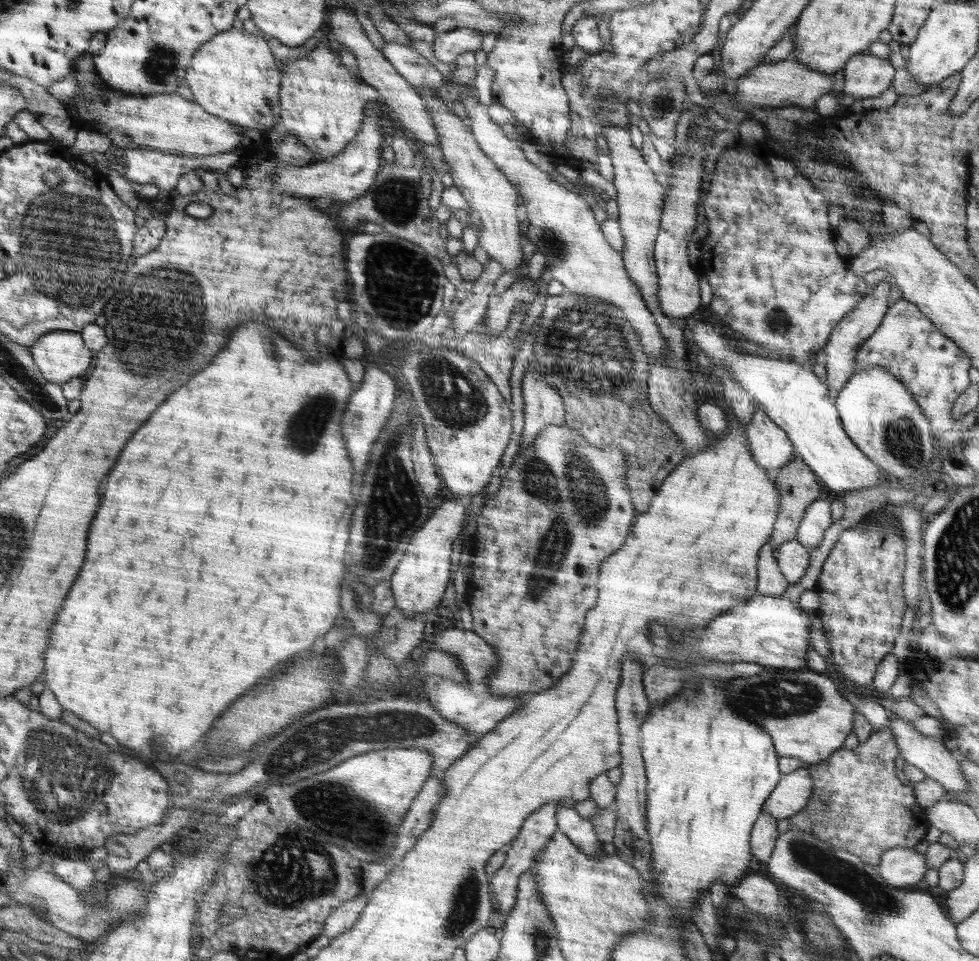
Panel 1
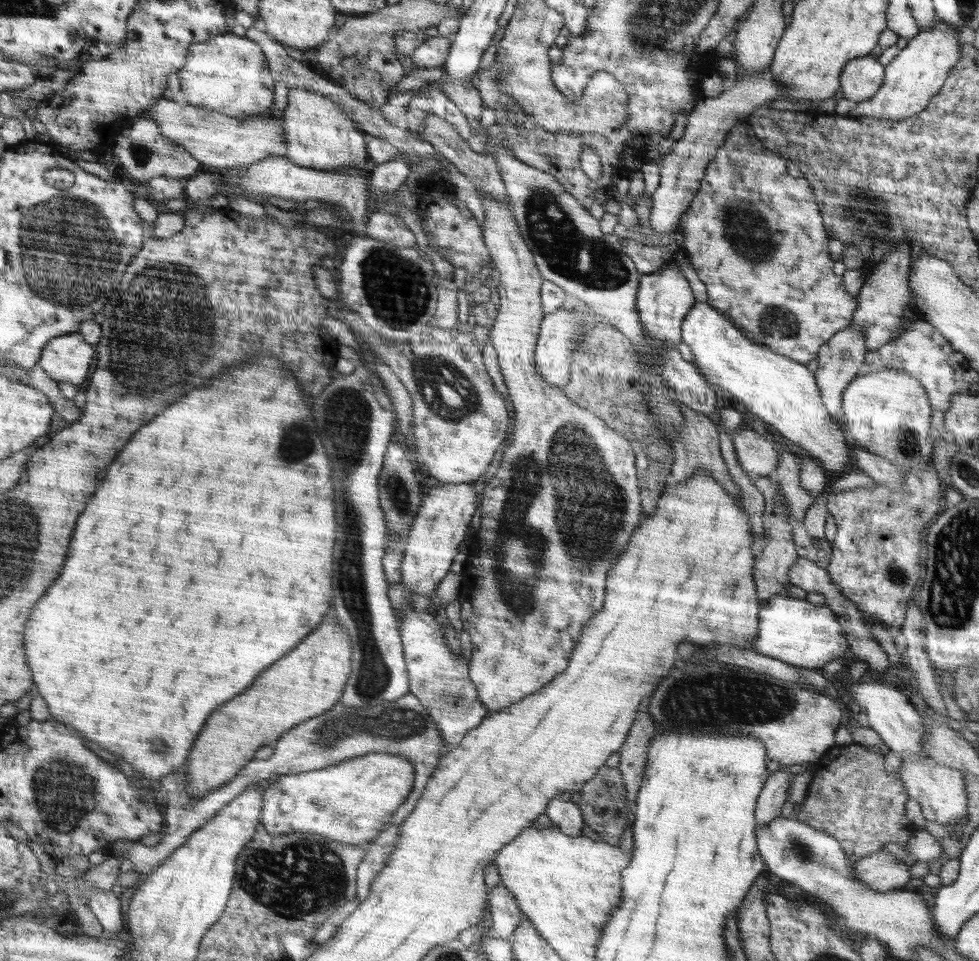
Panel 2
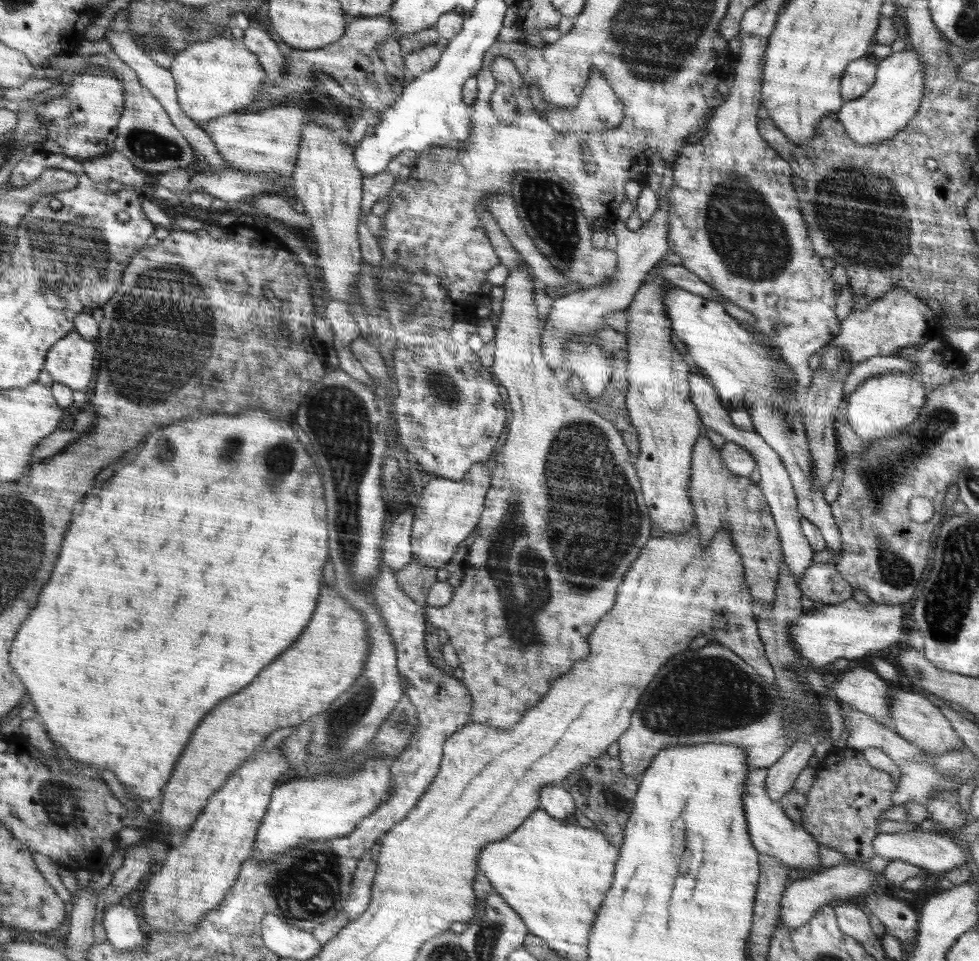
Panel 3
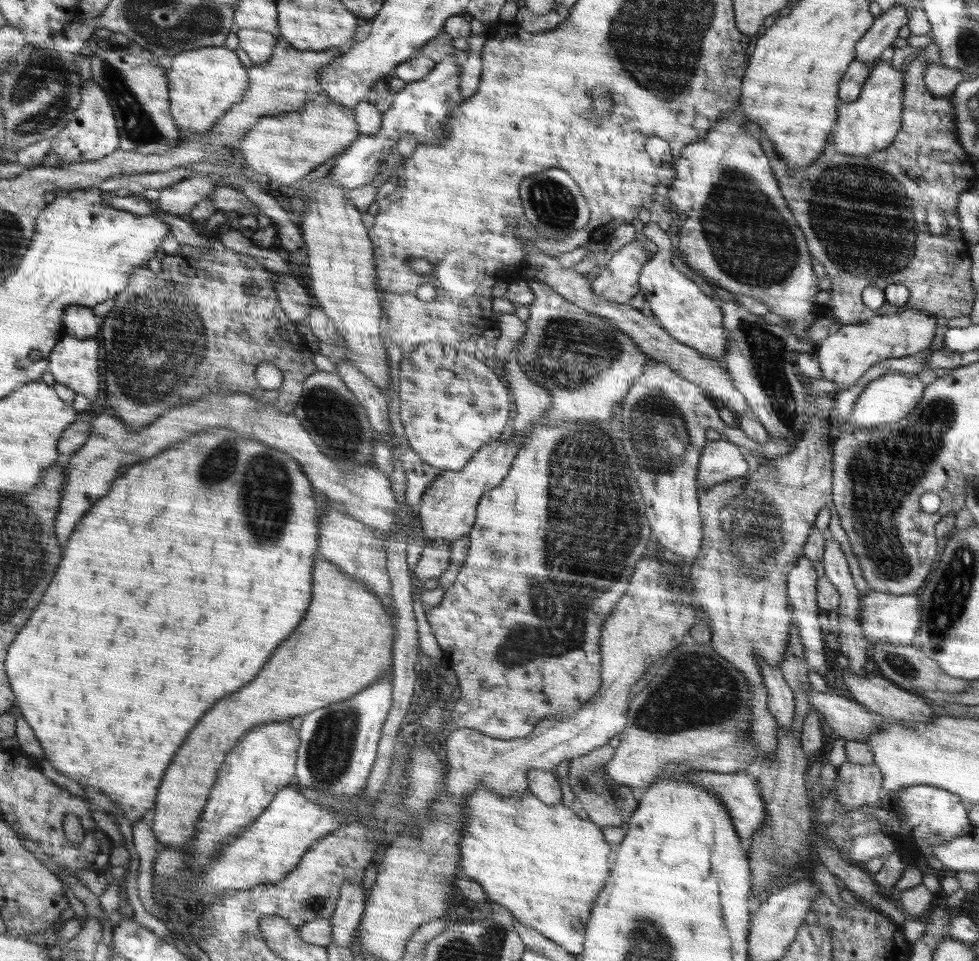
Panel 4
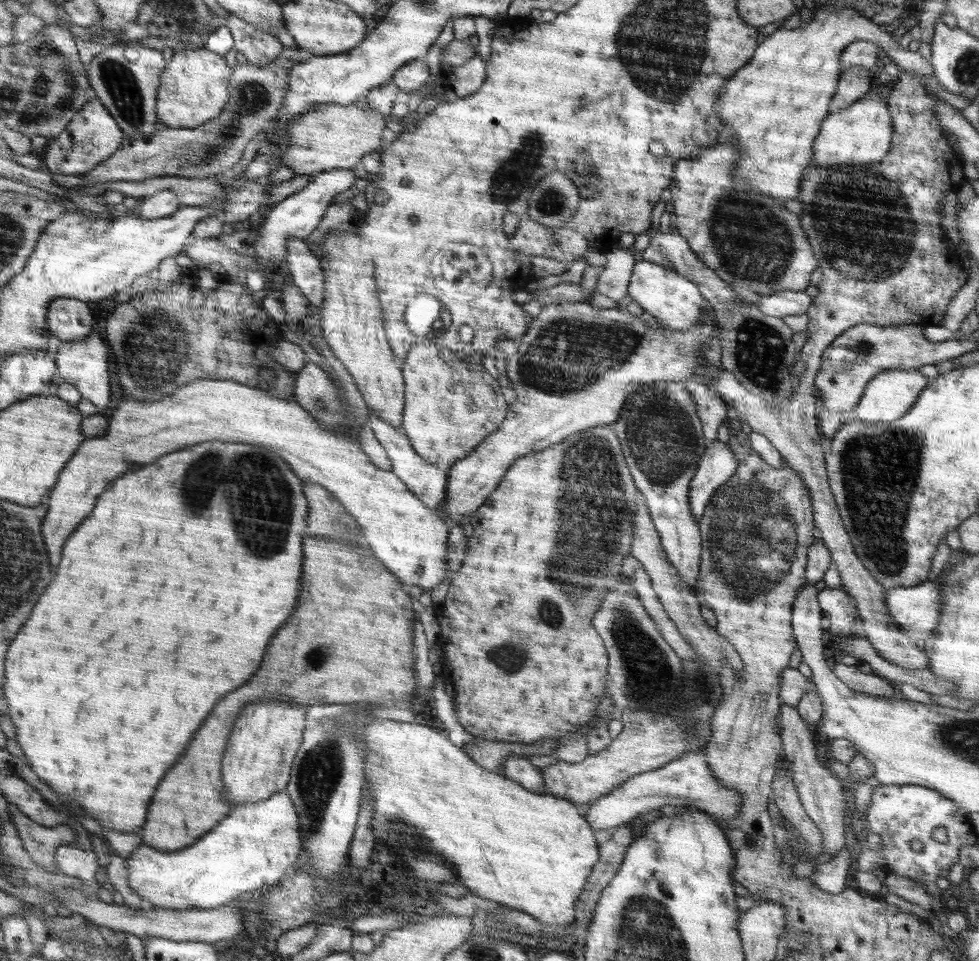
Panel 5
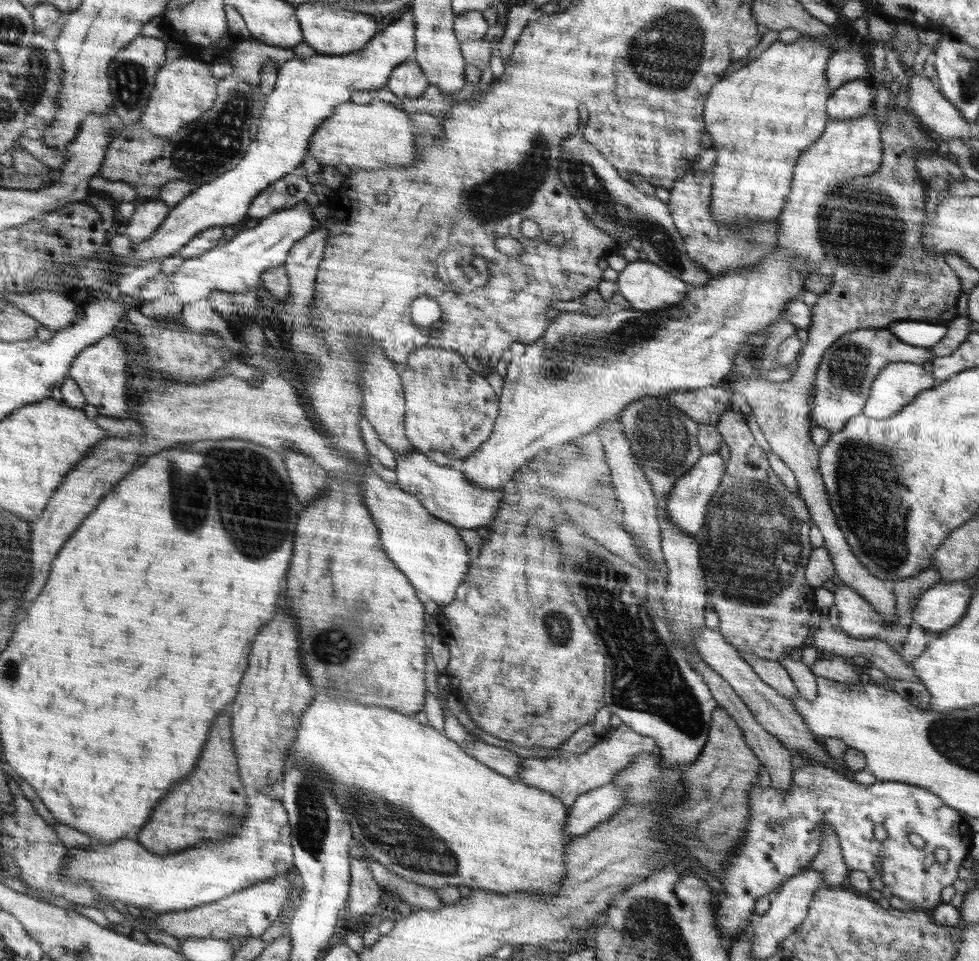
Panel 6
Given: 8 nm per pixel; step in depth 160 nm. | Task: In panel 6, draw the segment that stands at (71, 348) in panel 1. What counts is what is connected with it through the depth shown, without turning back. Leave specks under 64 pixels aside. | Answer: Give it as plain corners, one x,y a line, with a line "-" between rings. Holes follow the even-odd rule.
114,334
105,336
78,355
70,368
70,378
80,387
87,404
98,408
102,416
131,418
126,416
131,410
126,396
128,378
128,352
126,346
114,338

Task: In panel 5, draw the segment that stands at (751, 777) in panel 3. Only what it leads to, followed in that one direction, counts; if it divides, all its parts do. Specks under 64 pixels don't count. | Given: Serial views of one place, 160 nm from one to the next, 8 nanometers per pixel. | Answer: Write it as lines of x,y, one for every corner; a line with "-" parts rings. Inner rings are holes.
703,746
703,748
681,754
679,758
671,760
662,768
658,767
650,773
632,776
623,786
619,786
588,803
588,807
590,806
586,812
588,824
598,830
620,827
634,821
643,812
662,806
671,806
676,809
686,806
688,809
704,811
716,818
716,821
734,819
741,809
740,793
737,789
723,785
717,779
712,768
708,767
706,758

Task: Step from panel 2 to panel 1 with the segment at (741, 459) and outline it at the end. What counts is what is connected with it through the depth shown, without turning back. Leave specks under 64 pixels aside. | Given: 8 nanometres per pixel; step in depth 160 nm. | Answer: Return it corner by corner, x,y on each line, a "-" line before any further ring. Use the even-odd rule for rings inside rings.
755,409
750,423
745,425
752,458
765,471
775,473
796,456
796,450
786,432
763,410

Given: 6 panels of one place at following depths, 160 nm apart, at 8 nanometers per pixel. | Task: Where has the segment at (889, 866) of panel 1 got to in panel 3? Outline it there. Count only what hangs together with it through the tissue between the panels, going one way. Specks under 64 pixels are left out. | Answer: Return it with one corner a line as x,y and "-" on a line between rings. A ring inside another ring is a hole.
845,863
830,867
810,877
796,879
789,883
781,898
778,923
782,923
787,930
796,928
812,918
817,908
832,905
851,897
863,896
874,885
883,885
881,873
874,873
863,868
858,863

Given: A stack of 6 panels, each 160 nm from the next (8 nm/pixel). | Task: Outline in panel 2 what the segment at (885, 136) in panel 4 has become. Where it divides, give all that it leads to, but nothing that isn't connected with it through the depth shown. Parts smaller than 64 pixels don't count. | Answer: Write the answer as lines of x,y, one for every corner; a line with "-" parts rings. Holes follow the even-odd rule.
936,18
933,27
920,31
910,39
907,47
900,49
888,66
884,67
884,83
876,94
868,100
851,106
845,116
852,118
870,117
872,119
897,120
915,115
924,110
932,97
942,89
948,73
961,57
961,40
959,32
949,24

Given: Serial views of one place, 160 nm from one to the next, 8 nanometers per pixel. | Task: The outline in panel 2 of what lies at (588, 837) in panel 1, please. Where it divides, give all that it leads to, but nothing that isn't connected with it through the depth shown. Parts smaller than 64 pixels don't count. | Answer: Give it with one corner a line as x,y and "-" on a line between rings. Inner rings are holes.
555,796
549,803
545,814
553,826
567,833
568,836
574,837
582,834
582,828
585,825
582,810
578,804
569,801
567,796

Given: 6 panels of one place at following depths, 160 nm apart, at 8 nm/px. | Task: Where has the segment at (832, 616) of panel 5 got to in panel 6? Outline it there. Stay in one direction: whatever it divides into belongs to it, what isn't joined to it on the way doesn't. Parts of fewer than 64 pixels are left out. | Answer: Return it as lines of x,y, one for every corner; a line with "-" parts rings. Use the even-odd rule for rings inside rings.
837,586
833,595
834,608
840,614
836,626
839,631
857,639
877,638
883,631
884,619
855,590

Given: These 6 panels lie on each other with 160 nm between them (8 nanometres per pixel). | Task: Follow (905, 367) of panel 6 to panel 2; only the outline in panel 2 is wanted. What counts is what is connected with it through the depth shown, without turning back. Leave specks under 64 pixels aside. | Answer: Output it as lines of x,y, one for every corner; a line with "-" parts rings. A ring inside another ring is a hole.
870,369
855,375
843,390
841,402
842,418
850,436
854,438
853,442
868,452
884,457
901,470
921,470
931,460
933,453
931,409
928,395
921,382
904,371
894,369

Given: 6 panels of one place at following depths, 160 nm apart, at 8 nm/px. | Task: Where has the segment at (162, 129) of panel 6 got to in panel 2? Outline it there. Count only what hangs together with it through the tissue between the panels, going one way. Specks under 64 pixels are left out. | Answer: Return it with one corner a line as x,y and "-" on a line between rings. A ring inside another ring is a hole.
222,33
215,38
196,43
188,64
178,71
180,90
189,105
224,113
236,118
266,114
274,98
274,82
270,65
261,46
246,36

